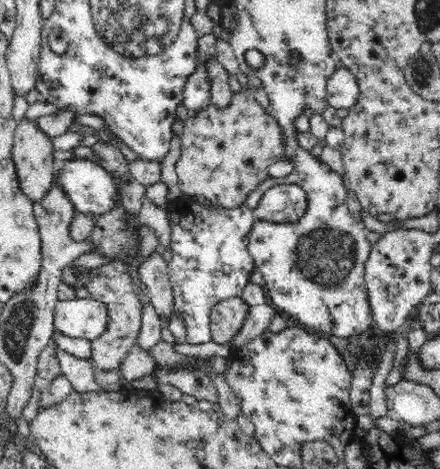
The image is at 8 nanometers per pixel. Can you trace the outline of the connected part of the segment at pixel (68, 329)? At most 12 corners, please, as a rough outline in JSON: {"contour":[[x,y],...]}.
{"contour":[[88,296],[59,300],[53,325],[92,342],[107,330],[108,309]]}

